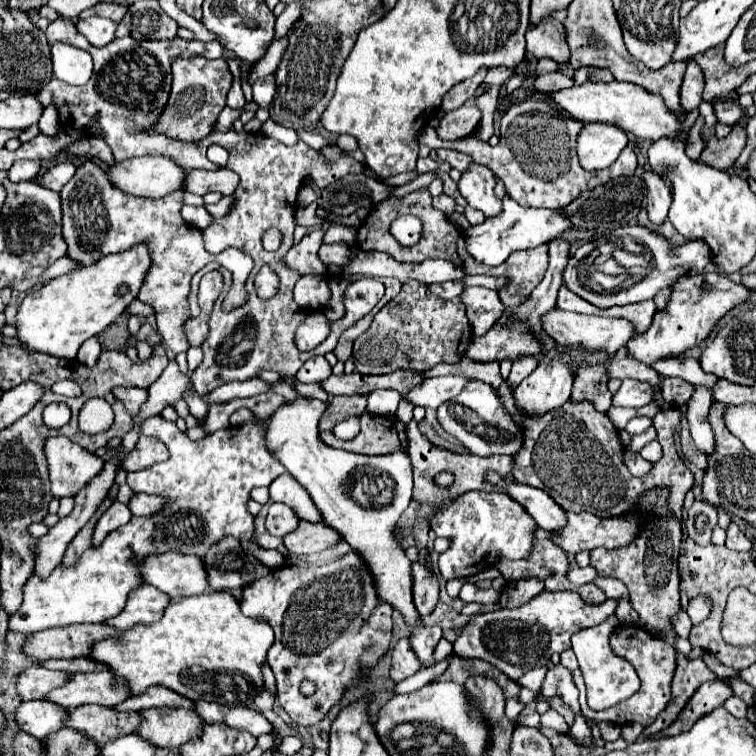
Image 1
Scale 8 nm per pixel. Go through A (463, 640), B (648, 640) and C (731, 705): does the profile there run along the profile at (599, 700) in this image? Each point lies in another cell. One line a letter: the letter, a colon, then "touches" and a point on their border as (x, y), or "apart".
A: touches (588, 627)
B: touches (621, 657)
C: apart

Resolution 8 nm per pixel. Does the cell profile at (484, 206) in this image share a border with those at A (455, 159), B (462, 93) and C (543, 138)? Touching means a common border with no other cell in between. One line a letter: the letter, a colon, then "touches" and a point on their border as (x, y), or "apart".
A: touches (467, 167)
B: apart
C: touches (486, 166)

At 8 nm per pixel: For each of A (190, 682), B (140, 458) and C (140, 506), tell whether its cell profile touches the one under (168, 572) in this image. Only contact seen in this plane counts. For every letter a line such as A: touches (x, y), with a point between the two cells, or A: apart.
A: touches (191, 596)
B: apart
C: apart

